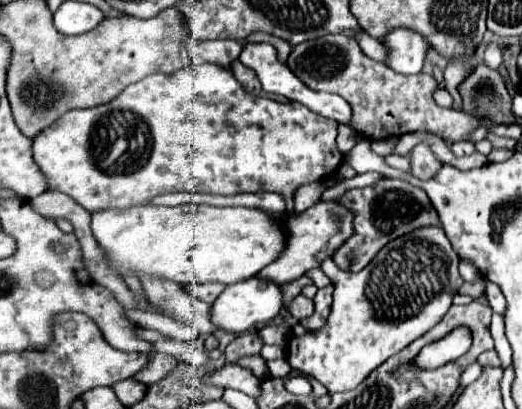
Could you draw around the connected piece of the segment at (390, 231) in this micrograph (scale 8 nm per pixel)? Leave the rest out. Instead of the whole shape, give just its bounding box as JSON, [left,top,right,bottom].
[333,181,439,271]

